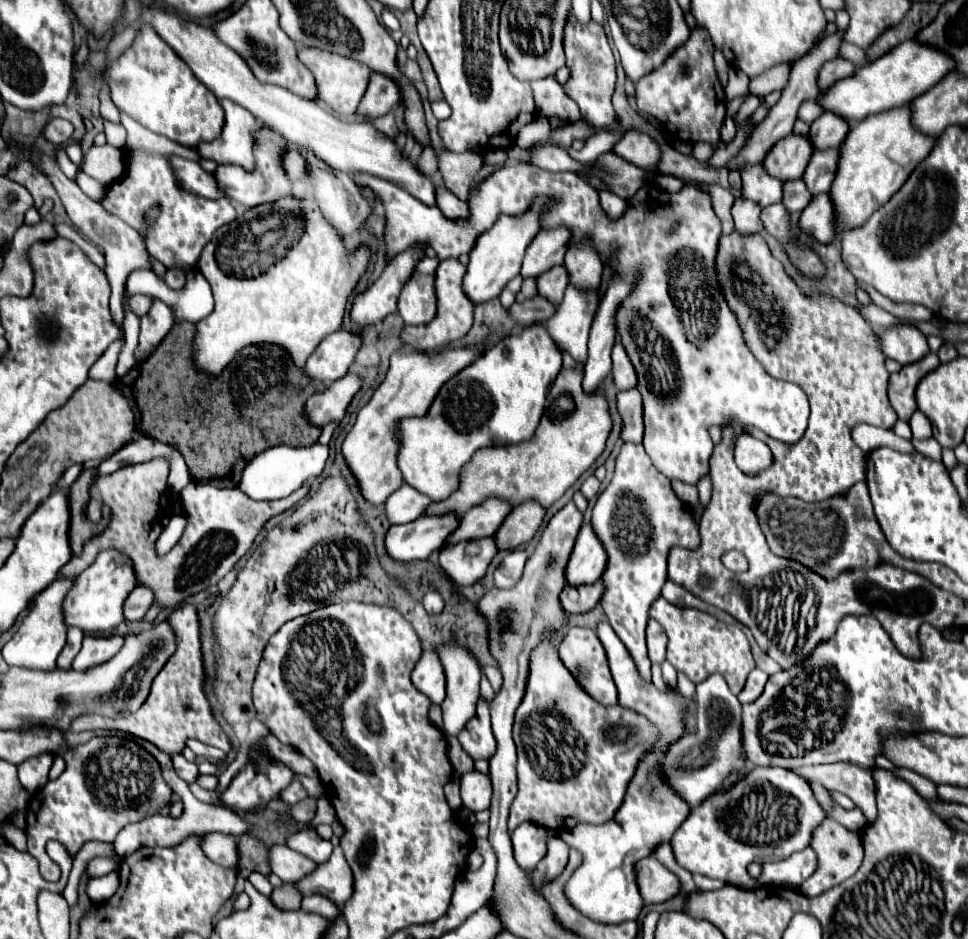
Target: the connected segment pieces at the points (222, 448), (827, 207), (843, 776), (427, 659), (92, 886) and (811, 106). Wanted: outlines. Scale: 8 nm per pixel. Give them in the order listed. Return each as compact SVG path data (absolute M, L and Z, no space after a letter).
M189 322L175 324L169 334L163 338L161 346L141 364L135 366L135 374L141 378L131 378L131 372L115 380L115 388L129 400L131 410L135 412L137 432L161 440L165 444L177 446L183 454L189 474L195 482L209 482L221 488L239 486L241 474L249 460L253 460L261 450L267 450L277 444L289 446L313 446L321 434L321 428L311 426L303 416L303 404L313 394L323 390L315 386L301 368L293 366L293 360L279 346L249 346L237 354L231 366L225 368L217 378L209 378L193 370L191 358L191 340L193 326Z
M819 194L799 216L799 228L819 244L829 244L835 238L833 230L833 206L829 194Z
M823 764L815 766L815 781L821 783L829 790L843 792L849 796L867 816L867 822L873 822L877 808L875 808L875 786L873 769L861 770L855 764Z
M423 652L417 666L413 668L411 682L417 690L421 690L433 704L441 704L445 698L445 674L441 670L441 662L433 652Z
M111 872L111 874L105 874L101 878L89 880L87 882L87 894L89 894L93 904L101 904L117 892L117 886L119 886L119 874Z
M807 100L807 102L803 102L801 104L801 108L799 108L799 112L797 112L797 118L799 120L803 120L803 122L807 122L807 124L811 124L815 118L819 118L823 114L823 110L821 110L821 106L817 104L817 100Z

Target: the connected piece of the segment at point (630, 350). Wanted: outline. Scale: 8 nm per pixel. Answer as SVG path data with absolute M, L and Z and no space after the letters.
M515 162L517 166L505 166L495 172L491 172L477 188L471 188L469 192L469 218L447 218L439 208L426 206L407 194L401 186L373 178L367 174L353 174L353 180L357 186L369 186L377 198L385 206L387 224L385 224L385 260L389 262L394 255L401 254L405 248L425 242L431 246L437 256L435 258L423 258L423 274L435 274L435 268L439 262L447 258L457 258L461 254L469 254L477 242L477 238L489 230L501 214L509 216L521 216L529 212L533 200L537 196L545 196L549 204L541 214L541 230L551 230L565 226L571 230L569 246L581 242L583 238L591 240L595 246L603 266L609 266L615 276L631 278L633 288L629 296L621 302L615 314L615 326L617 334L621 338L621 344L635 368L637 374L637 390L643 396L643 446L649 454L653 466L669 476L671 480L683 480L693 482L709 472L709 456L713 452L713 442L709 436L709 426L729 426L731 418L737 420L741 426L755 426L763 430L767 436L781 440L781 442L797 442L807 426L809 418L809 404L807 394L797 388L791 382L775 380L763 364L755 358L751 348L745 342L743 328L729 308L723 290L717 282L717 270L715 270L715 258L717 258L717 246L721 240L721 220L717 218L711 194L707 190L701 190L693 184L683 184L683 188L675 194L667 194L655 188L655 184L647 182L641 190L637 190L635 196L627 198L625 214L617 220L609 218L605 210L599 204L599 194L593 186L587 182L581 182L575 172L547 172L531 164Z

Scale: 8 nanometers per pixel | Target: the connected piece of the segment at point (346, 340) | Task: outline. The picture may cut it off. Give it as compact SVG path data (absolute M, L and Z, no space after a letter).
M333 332L329 334L317 348L315 352L307 358L305 364L305 374L321 386L329 386L337 378L345 376L353 356L359 350L359 338L349 332Z

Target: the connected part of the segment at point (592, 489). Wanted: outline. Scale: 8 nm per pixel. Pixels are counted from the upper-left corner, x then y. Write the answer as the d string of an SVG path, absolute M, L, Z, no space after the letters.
M591 474L591 476L583 482L581 492L583 492L583 496L585 496L585 498L593 498L593 496L597 494L597 490L599 490L599 480Z

